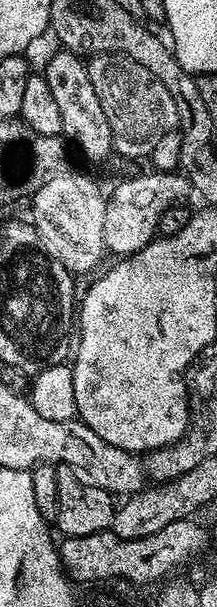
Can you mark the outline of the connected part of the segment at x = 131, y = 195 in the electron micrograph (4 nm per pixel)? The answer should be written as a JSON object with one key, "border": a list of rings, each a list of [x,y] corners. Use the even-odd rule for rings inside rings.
{"border":[[[154,171],[153,176],[137,176],[134,180],[125,180],[113,193],[108,193],[105,202],[105,221],[103,222],[103,242],[110,253],[118,252],[118,257],[124,258],[132,253],[146,248],[158,235],[157,223],[161,220],[161,215],[173,204],[176,196],[181,196],[187,192],[187,184],[180,175],[172,172]]]}

